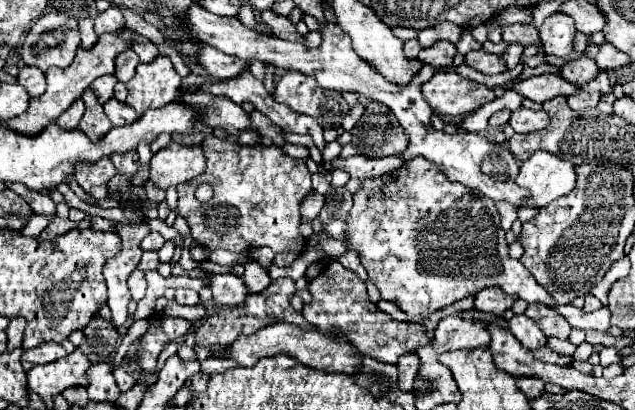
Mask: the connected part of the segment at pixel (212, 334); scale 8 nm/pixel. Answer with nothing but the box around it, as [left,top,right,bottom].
[196,277,310,347]

